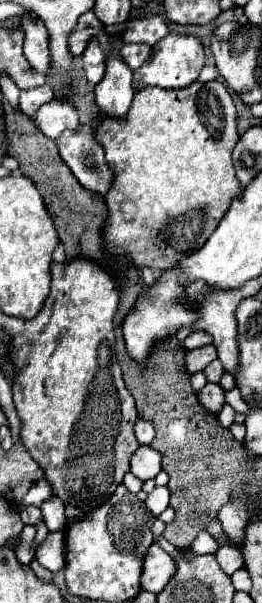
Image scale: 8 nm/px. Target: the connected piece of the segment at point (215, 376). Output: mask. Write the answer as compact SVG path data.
M220 360L210 362L210 364L208 364L208 368L204 370L204 374L206 374L208 382L220 382L222 372L224 372L224 368L222 368L222 362L220 362Z

